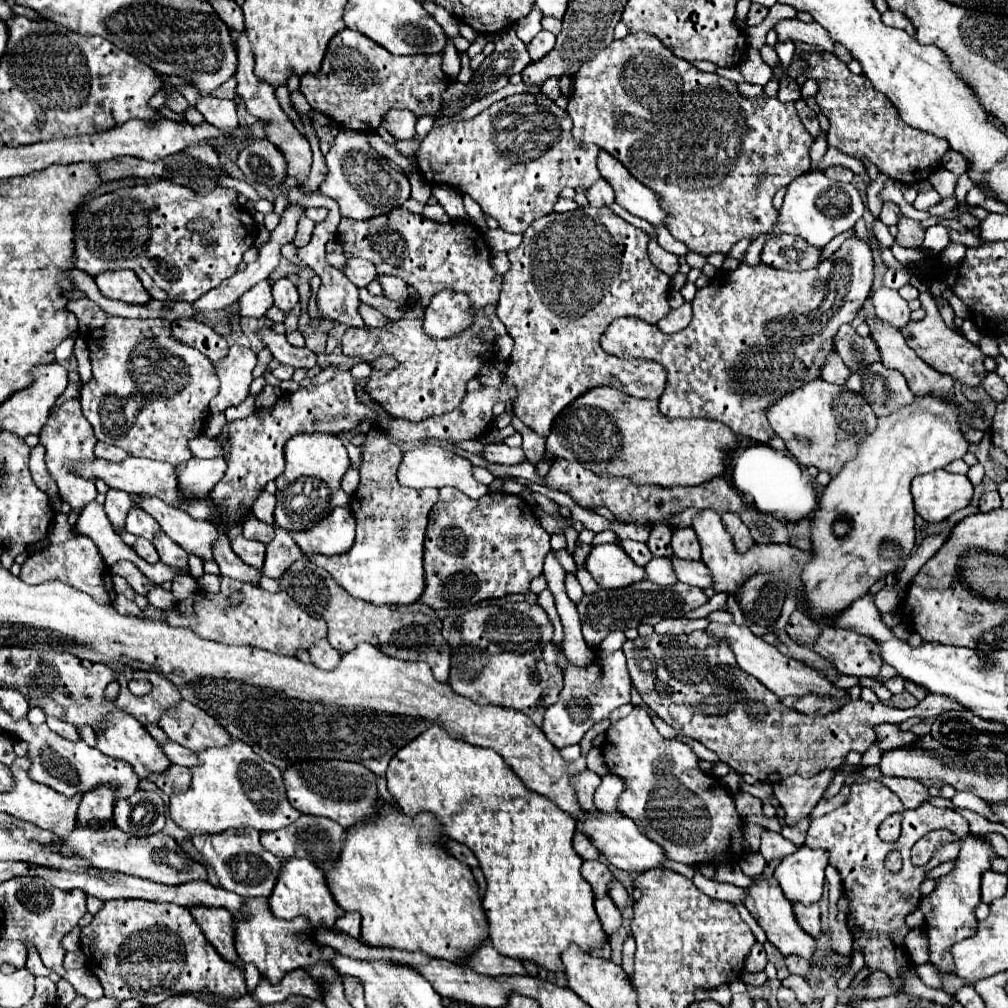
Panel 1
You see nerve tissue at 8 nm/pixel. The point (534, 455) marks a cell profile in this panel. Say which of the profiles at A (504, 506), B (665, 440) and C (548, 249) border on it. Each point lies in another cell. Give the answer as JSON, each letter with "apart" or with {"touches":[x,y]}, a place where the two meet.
{"A":"apart","B":{"touches":[545,443]},"C":{"touches":[528,426]}}

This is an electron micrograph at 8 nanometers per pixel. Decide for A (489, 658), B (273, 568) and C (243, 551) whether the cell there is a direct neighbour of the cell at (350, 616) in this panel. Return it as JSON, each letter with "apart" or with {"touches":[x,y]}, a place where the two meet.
{"A":{"touches":[449,649]},"B":{"touches":[290,566]},"C":"apart"}

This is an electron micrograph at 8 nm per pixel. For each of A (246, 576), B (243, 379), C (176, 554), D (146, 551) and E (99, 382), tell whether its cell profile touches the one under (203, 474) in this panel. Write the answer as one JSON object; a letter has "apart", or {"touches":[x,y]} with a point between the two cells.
{"A":"apart","B":"apart","C":"apart","D":"apart","E":{"touches":[185,460]}}

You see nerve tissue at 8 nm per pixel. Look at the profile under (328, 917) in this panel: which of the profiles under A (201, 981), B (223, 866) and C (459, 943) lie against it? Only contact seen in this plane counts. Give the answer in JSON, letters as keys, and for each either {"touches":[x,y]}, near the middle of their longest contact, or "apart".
{"A":"apart","B":{"touches":[277,880]},"C":{"touches":[332,893]}}

